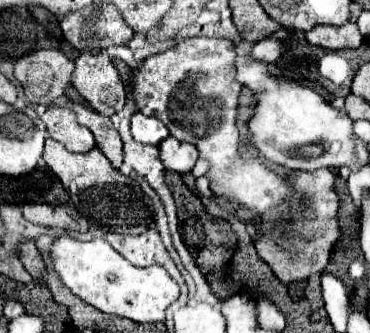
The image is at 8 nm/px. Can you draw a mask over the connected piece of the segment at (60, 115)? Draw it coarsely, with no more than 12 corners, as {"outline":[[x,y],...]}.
{"outline":[[67,107],[41,113],[47,133],[71,153],[95,147],[93,133]]}

